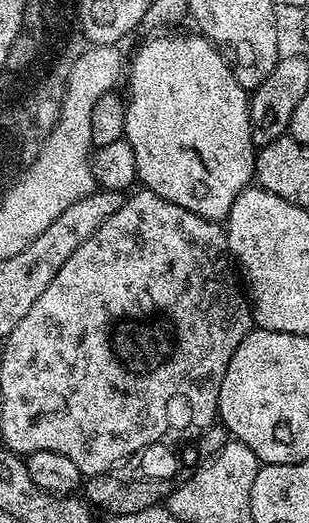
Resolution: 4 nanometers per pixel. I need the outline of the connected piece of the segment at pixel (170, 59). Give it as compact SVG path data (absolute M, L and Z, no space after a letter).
M179 33L176 37L163 37L155 35L147 41L135 53L135 58L129 61L129 77L131 73L131 99L126 102L126 134L125 140L133 147L133 155L137 159L138 180L146 188L153 190L161 199L169 199L169 203L177 203L177 207L185 207L197 215L201 215L206 221L216 223L226 218L227 212L233 207L237 195L252 184L255 175L255 155L257 148L251 141L250 111L248 109L248 90L237 83L233 71L227 66L227 60L223 54L202 35L191 33Z

